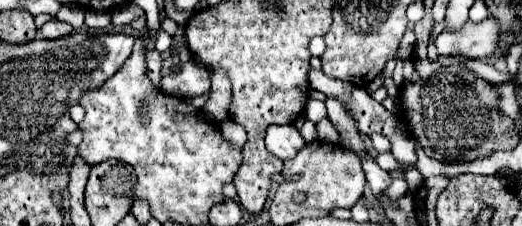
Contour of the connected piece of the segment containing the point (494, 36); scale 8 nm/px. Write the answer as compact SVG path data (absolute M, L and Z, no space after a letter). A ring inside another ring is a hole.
M489 16L479 24L467 20L459 30L451 32L449 28L445 28L437 36L435 46L441 56L451 56L451 50L459 50L461 56L479 60L495 52L501 32L501 24L495 16Z

